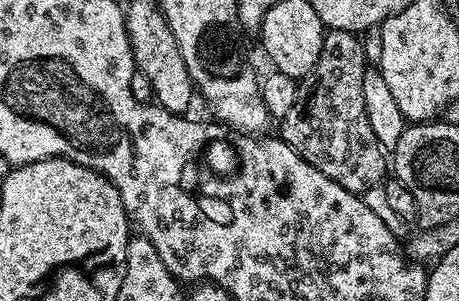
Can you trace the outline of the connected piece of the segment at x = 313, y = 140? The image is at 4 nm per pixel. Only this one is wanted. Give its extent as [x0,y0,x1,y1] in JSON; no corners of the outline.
[281,30,389,193]

